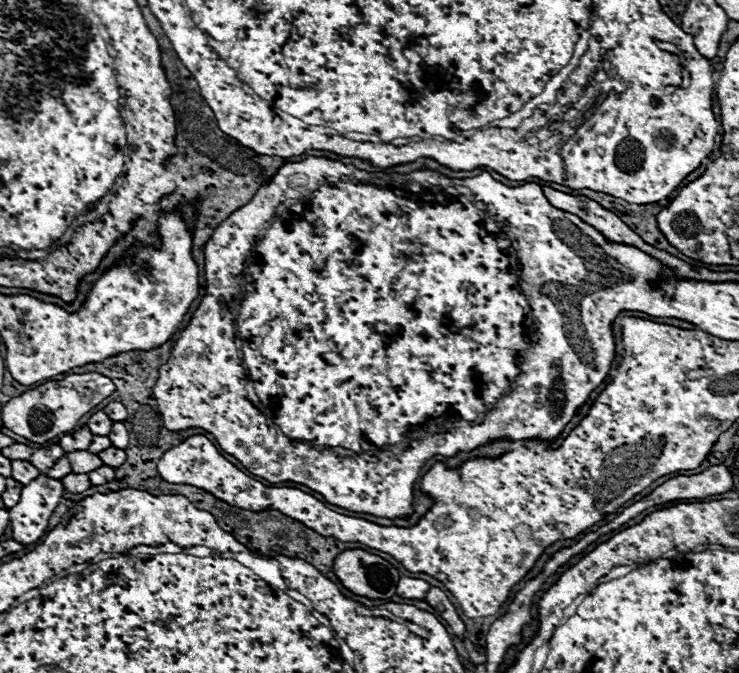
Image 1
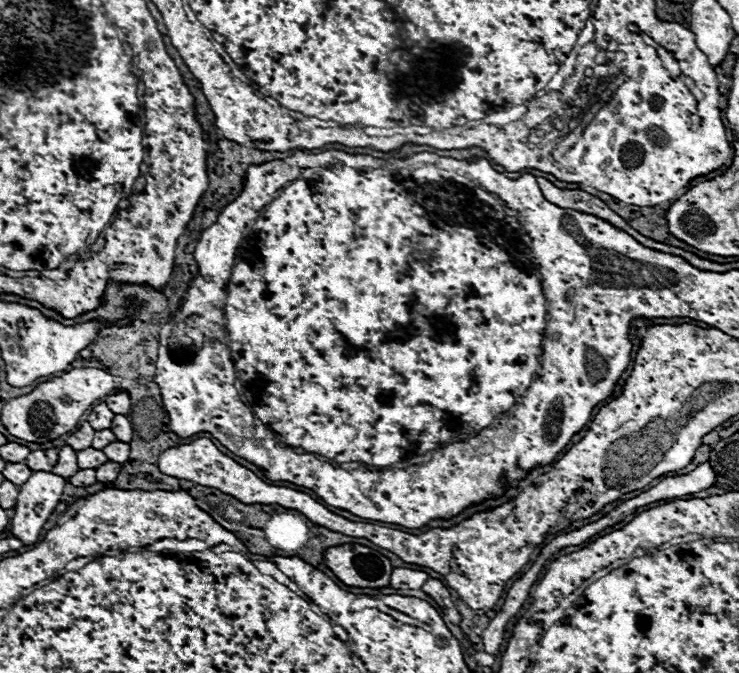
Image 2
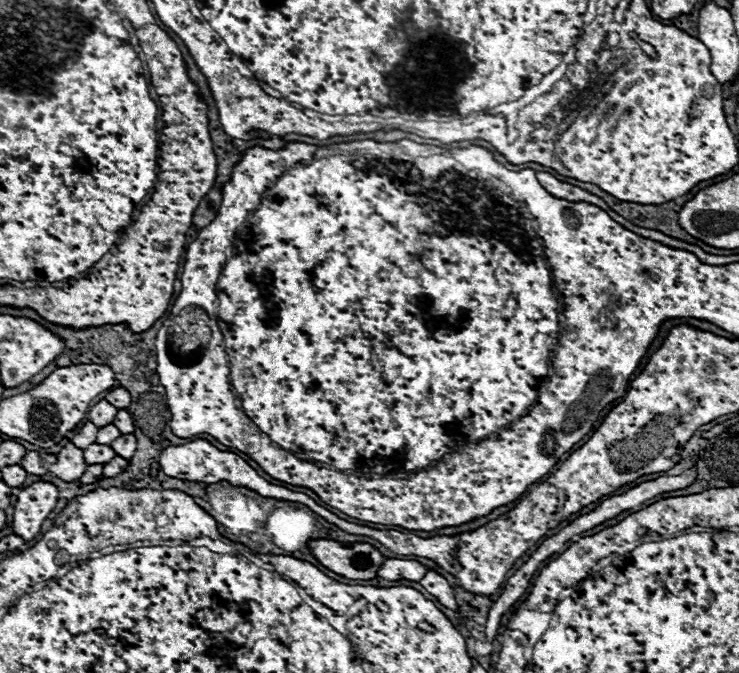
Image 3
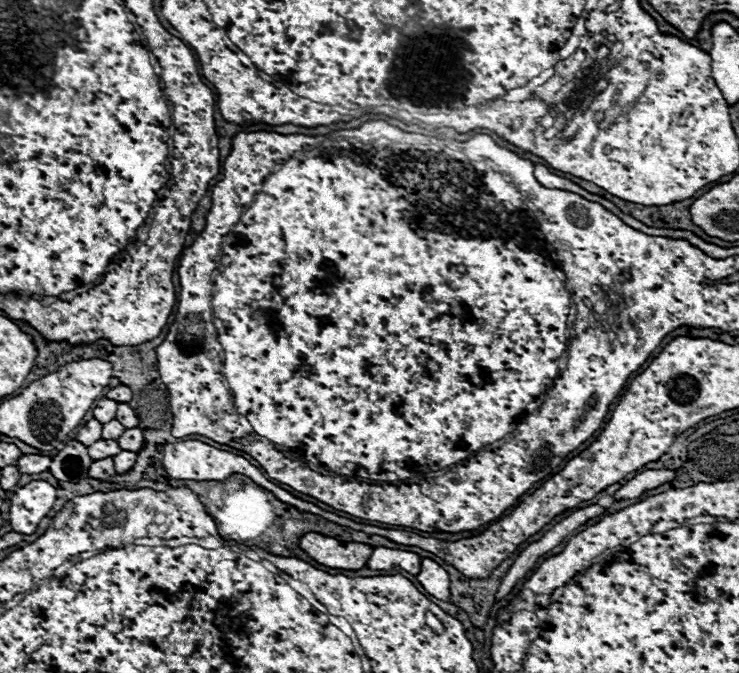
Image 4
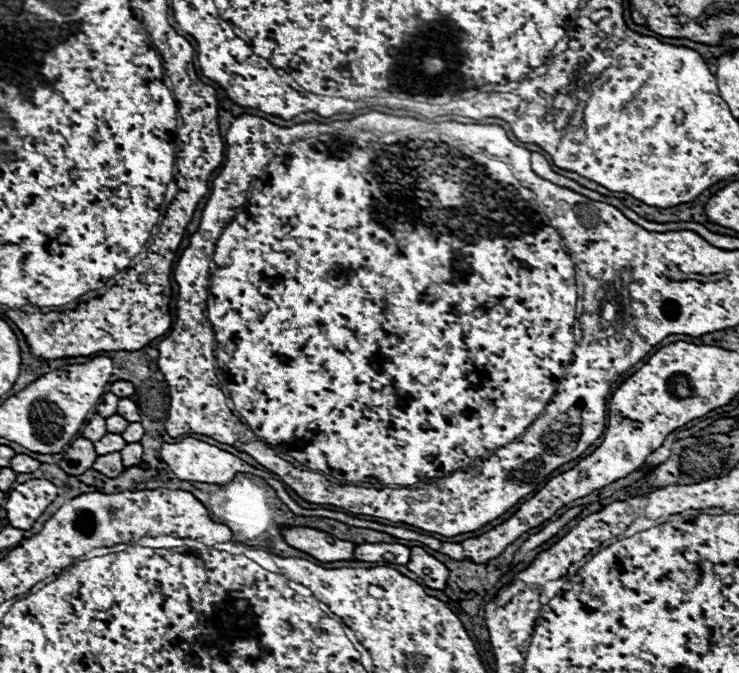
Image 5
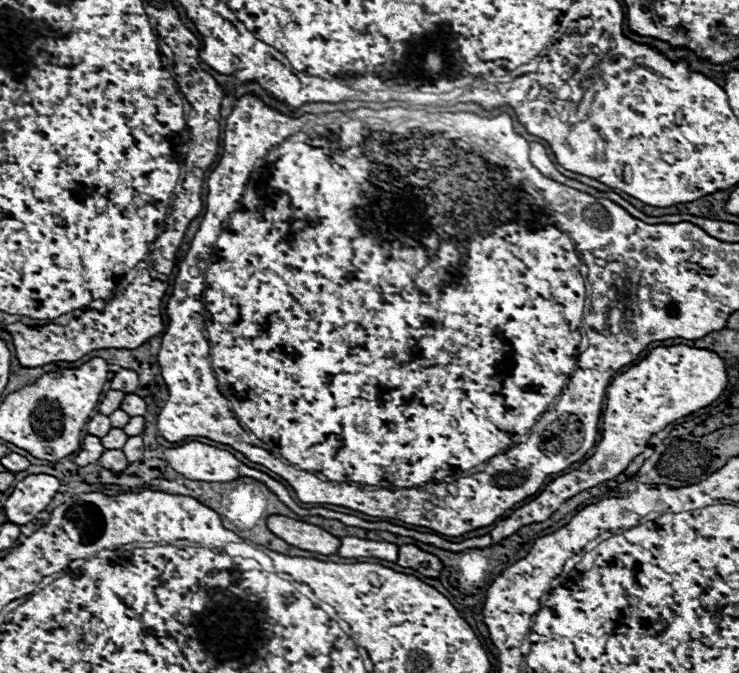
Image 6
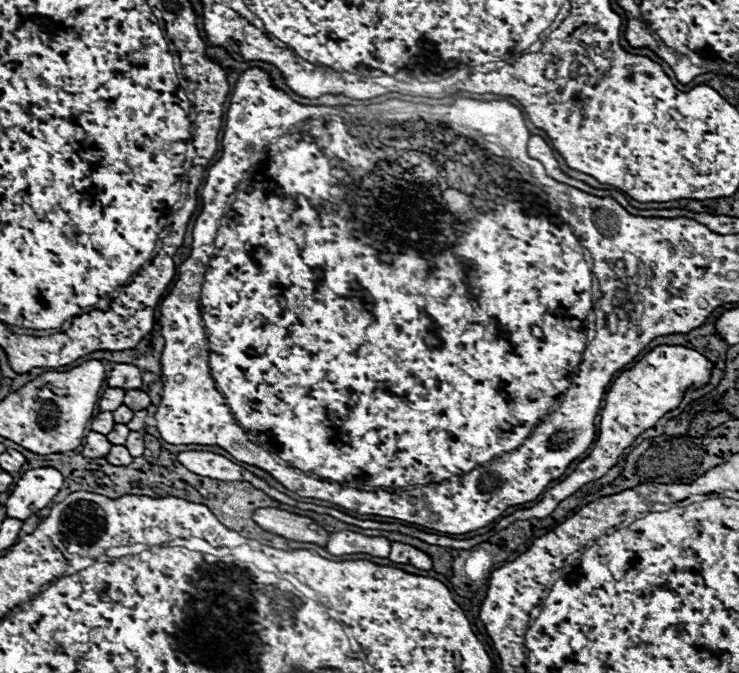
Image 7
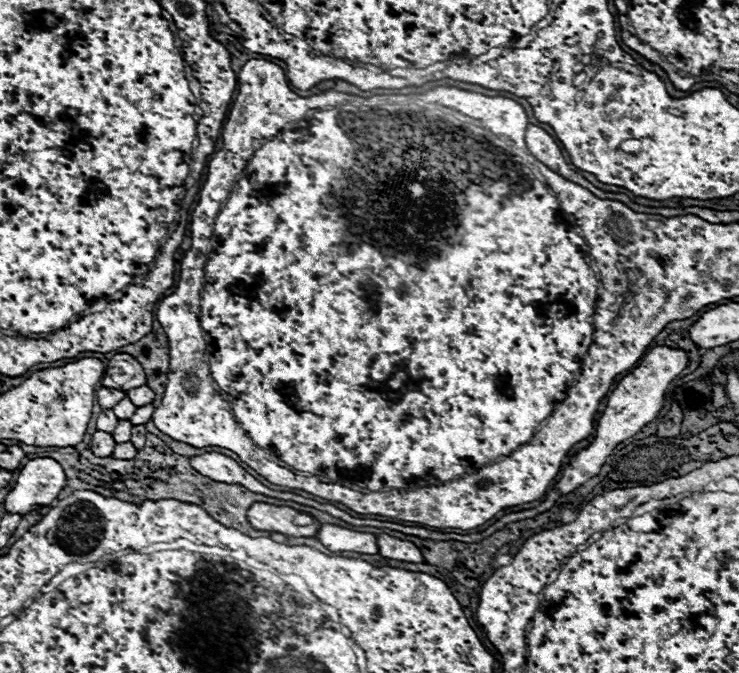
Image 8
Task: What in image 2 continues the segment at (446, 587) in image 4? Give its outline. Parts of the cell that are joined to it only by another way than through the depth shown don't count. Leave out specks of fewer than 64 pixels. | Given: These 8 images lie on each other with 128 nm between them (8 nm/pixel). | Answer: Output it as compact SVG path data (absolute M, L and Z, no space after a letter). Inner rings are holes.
M430 578L428 582L424 582L422 590L424 590L428 596L434 598L434 602L442 608L442 612L450 618L450 622L460 624L460 614L458 614L458 610L456 610L456 606L454 606L452 594L450 594L448 588L444 586L444 582L440 582L440 580L436 580L436 578Z

